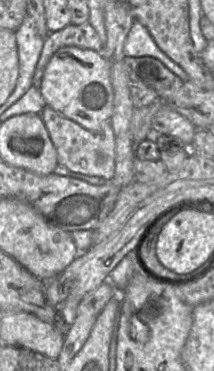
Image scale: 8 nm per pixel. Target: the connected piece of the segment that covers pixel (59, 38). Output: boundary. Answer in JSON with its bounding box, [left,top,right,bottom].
[32,21,105,87]

